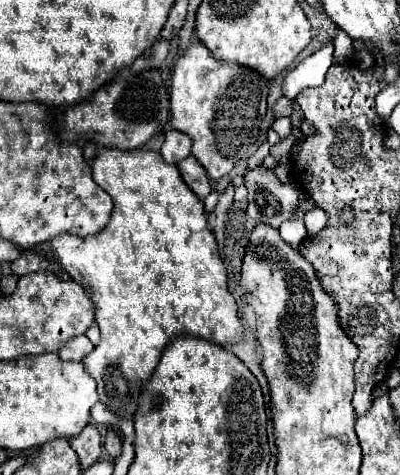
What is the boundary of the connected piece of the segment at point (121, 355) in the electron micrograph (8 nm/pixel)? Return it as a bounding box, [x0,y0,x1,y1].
[31,149,245,419]

